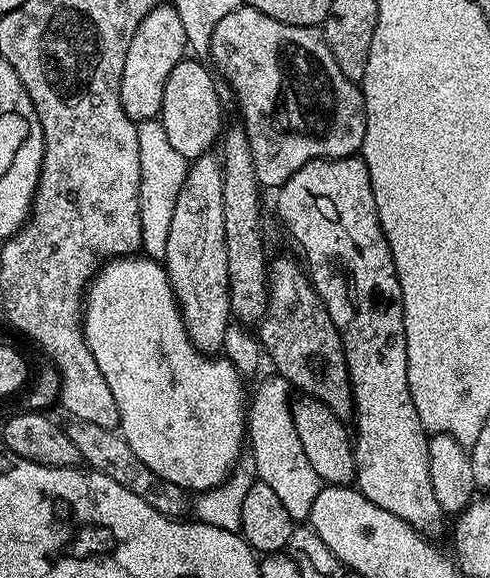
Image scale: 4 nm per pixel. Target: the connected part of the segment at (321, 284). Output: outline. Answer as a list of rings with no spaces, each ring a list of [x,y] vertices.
[[[353,156],[350,158],[314,158],[311,162],[302,164],[290,180],[279,187],[280,194],[280,218],[284,221],[286,229],[292,233],[294,241],[300,245],[304,253],[303,261],[306,263],[306,273],[312,280],[312,286],[318,292],[318,296],[324,301],[324,307],[328,310],[330,320],[334,328],[338,328],[340,339],[346,352],[348,371],[352,381],[352,400],[354,403],[354,449],[356,451],[356,480],[355,485],[361,494],[373,502],[378,510],[385,510],[410,524],[415,530],[419,530],[425,536],[432,536],[432,533],[440,526],[440,521],[446,518],[443,510],[440,509],[438,499],[434,496],[434,488],[430,488],[430,468],[428,467],[428,440],[422,420],[418,420],[418,408],[414,408],[414,400],[410,396],[408,387],[408,357],[406,356],[406,332],[404,331],[404,301],[402,300],[402,288],[400,287],[400,276],[398,273],[398,262],[392,252],[392,245],[388,243],[386,230],[380,227],[380,210],[376,207],[377,187],[366,168],[363,157]]]

